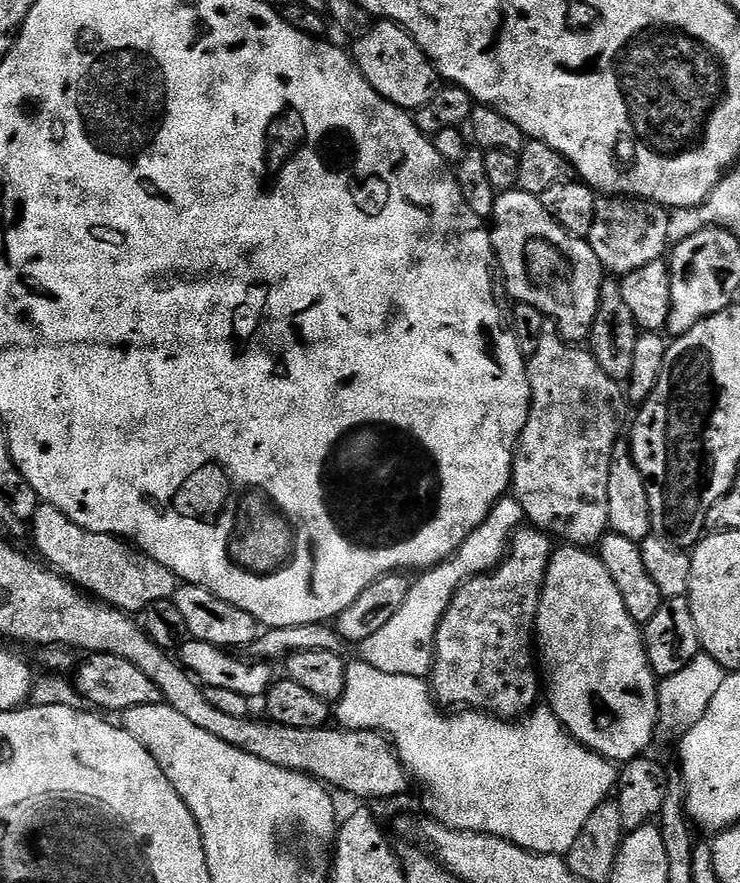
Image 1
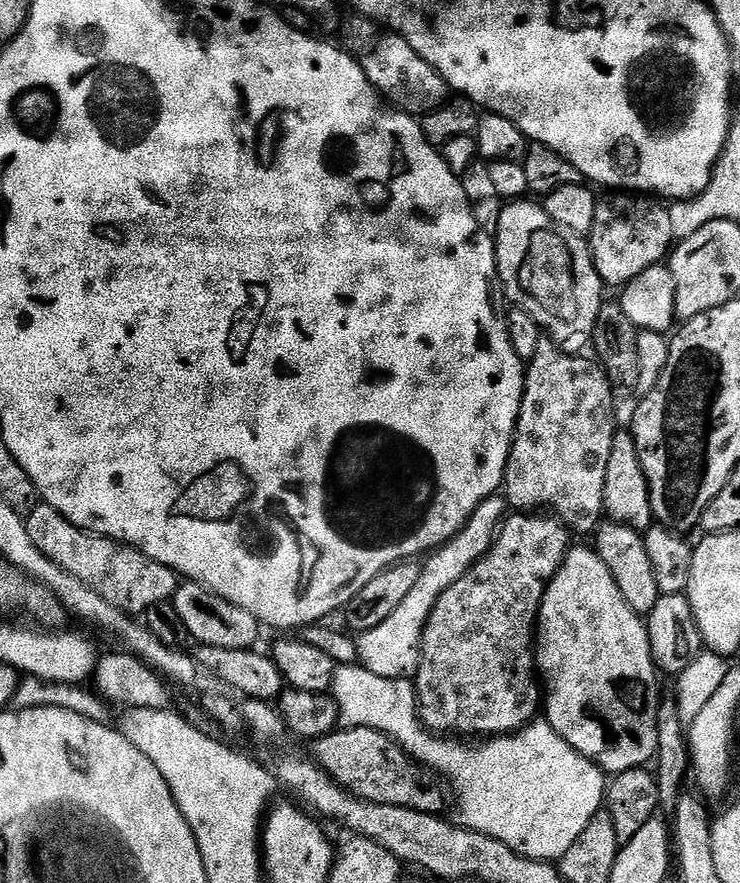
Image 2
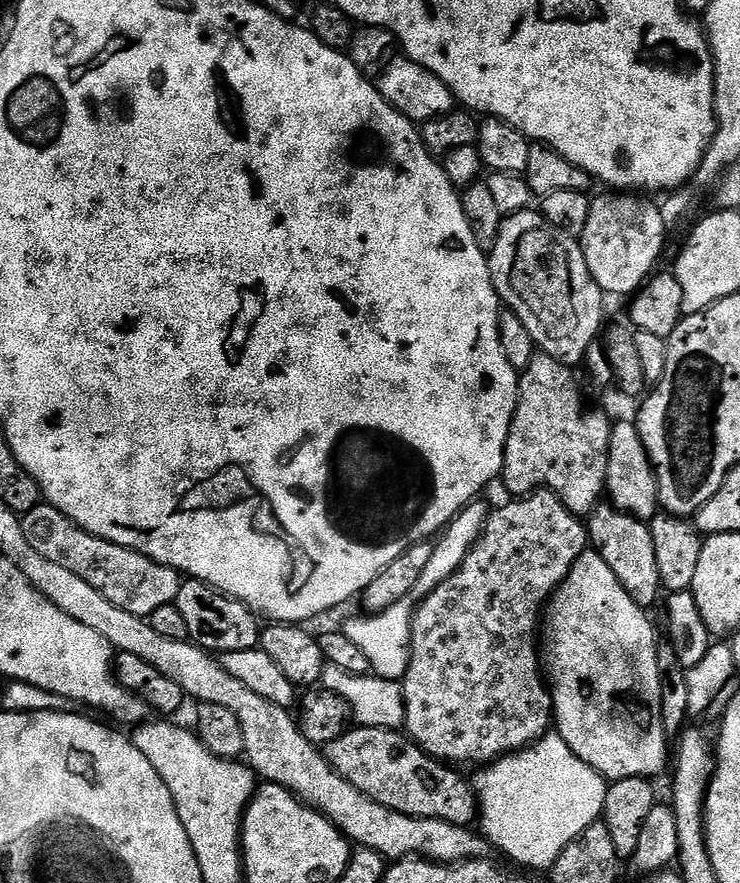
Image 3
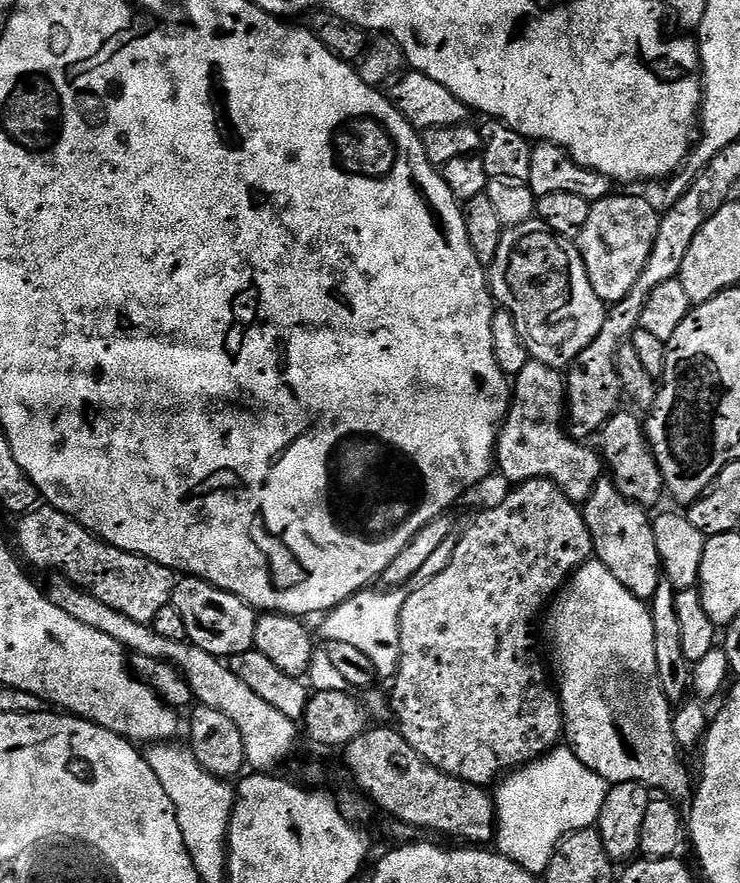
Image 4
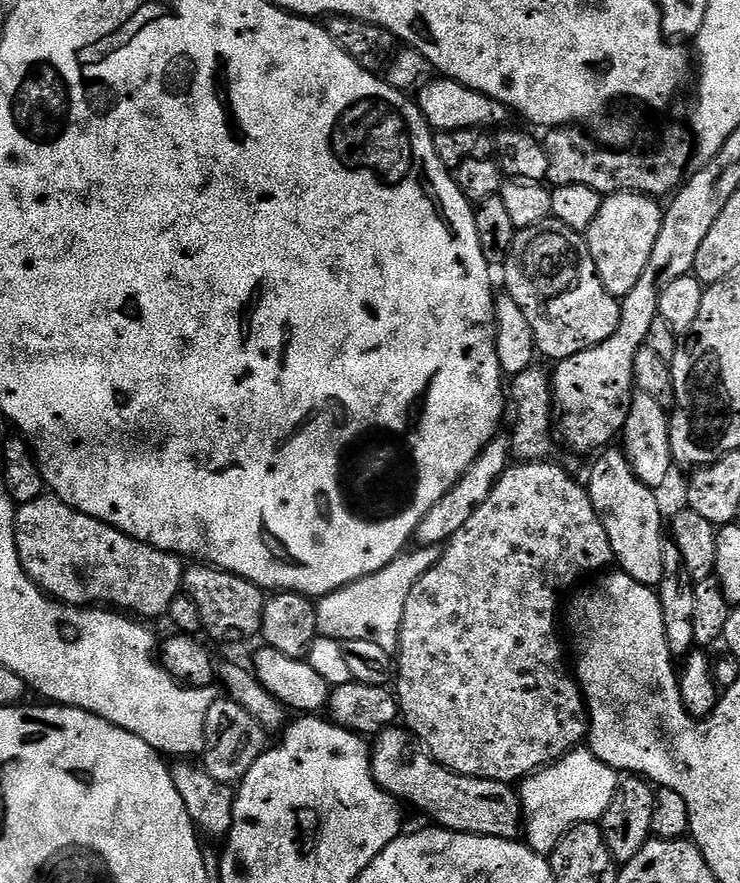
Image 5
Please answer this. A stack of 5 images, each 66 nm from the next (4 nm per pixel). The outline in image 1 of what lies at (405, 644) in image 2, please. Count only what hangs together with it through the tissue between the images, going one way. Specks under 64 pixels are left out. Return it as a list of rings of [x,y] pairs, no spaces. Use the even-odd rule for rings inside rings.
[[[511,498],[500,500],[452,557],[435,568],[421,571],[417,575],[420,577],[411,581],[410,594],[406,594],[406,602],[402,602],[398,614],[394,614],[394,618],[390,618],[386,626],[381,626],[375,634],[370,634],[370,638],[358,645],[359,659],[365,660],[382,674],[427,677],[432,670],[436,631],[454,594],[473,576],[491,572],[503,560],[513,532],[524,523],[524,511],[518,501]]]

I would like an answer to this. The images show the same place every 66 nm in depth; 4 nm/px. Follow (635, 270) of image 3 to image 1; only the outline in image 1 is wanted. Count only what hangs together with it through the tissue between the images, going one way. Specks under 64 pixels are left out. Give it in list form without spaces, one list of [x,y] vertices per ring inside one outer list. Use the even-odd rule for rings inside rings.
[[[604,194],[597,199],[594,226],[590,226],[590,234],[586,239],[594,254],[598,254],[598,262],[603,266],[605,273],[623,278],[634,270],[661,259],[669,251],[669,215],[669,209],[650,200]]]

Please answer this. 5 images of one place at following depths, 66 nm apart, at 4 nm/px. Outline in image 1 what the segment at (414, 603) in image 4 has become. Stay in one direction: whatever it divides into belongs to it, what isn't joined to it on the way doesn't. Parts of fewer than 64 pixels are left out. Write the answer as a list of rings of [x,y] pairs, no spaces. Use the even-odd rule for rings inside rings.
[[[521,526],[508,541],[503,560],[491,572],[473,576],[456,591],[450,606],[442,614],[434,642],[430,691],[437,705],[448,710],[487,712],[505,722],[527,716],[537,707],[536,695],[541,695],[542,684],[534,671],[534,629],[553,551],[554,540],[548,533],[531,526]]]

